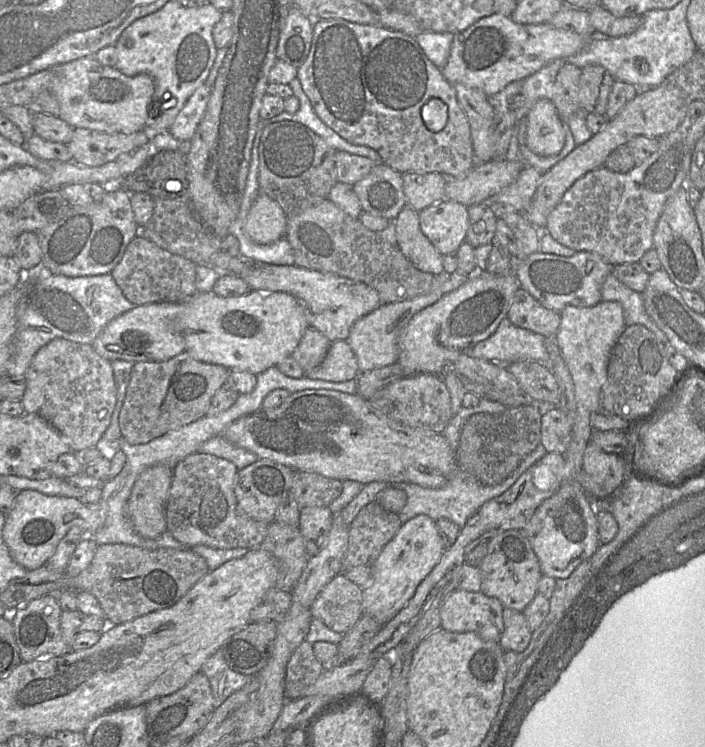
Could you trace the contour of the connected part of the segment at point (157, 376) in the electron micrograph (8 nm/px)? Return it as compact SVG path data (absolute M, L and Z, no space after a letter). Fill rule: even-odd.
M186 350L167 361L134 363L119 414L121 438L130 445L146 444L169 431L203 417L215 392L227 383L229 373L230 370L222 365L208 364L196 360Z

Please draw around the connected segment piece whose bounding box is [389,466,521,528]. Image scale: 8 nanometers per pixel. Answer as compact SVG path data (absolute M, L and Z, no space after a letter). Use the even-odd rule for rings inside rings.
M456 466L456 470L451 478L441 488L425 488L412 483L396 483L390 484L389 486L401 489L407 494L406 505L401 512L398 513L398 517L402 524L418 515L427 515L434 521L437 521L440 518L449 519L462 528L476 510L485 502L505 492L520 476L521 475L515 475L514 471L507 479L499 484L484 485L470 473L464 470L458 470Z

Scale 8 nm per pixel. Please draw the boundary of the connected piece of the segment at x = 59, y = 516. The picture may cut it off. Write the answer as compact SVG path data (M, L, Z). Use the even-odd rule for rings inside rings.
M22 490L16 492L13 509L6 515L3 539L14 560L31 571L46 564L61 539L72 527L80 527L87 536L94 536L103 525L104 515L98 506L86 505L77 498Z

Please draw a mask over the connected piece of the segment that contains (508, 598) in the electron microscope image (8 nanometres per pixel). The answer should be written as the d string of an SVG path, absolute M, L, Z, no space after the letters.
M507 530L487 541L487 553L479 565L480 591L497 598L503 607L523 611L539 592L542 577L539 561L522 530Z

